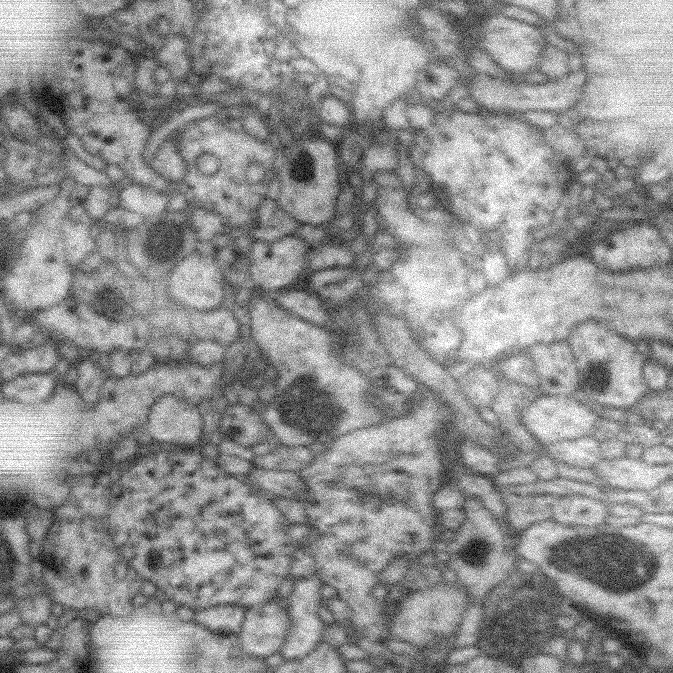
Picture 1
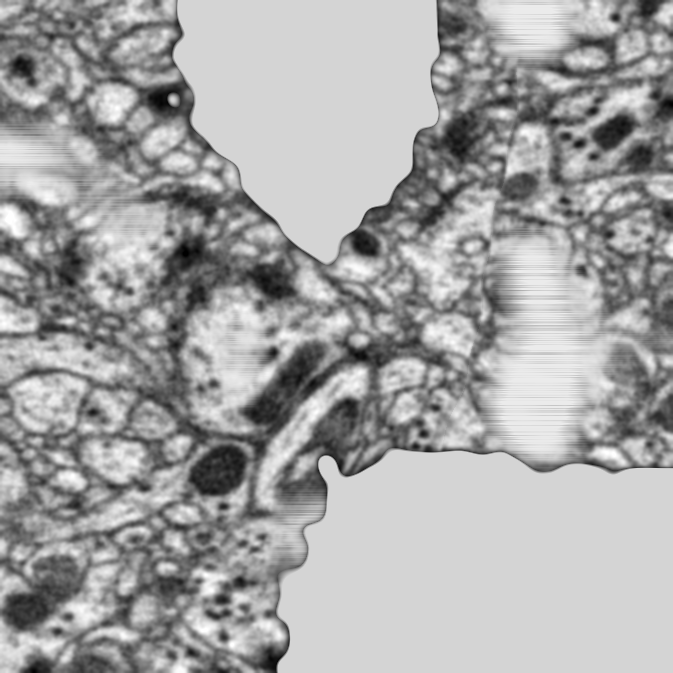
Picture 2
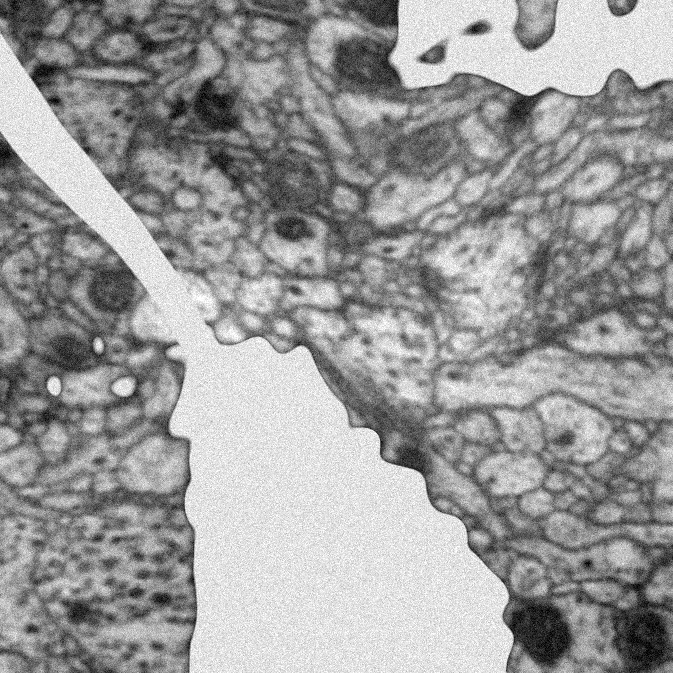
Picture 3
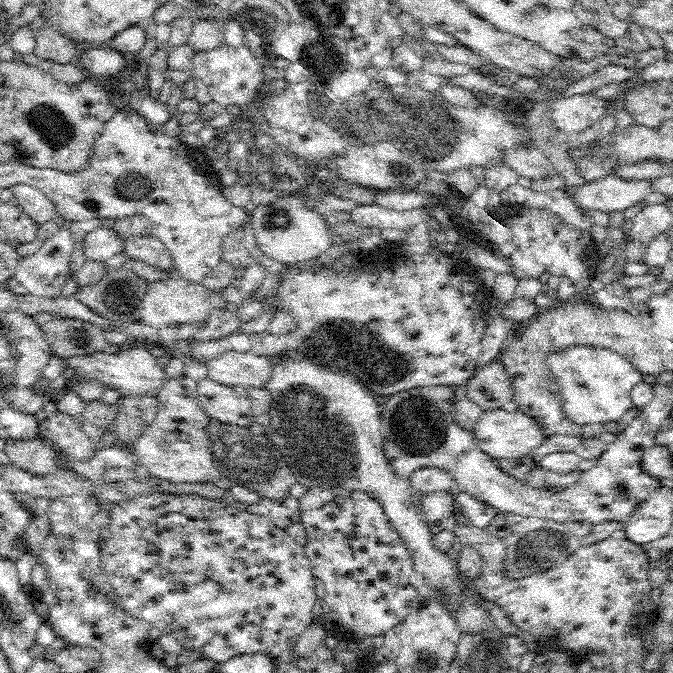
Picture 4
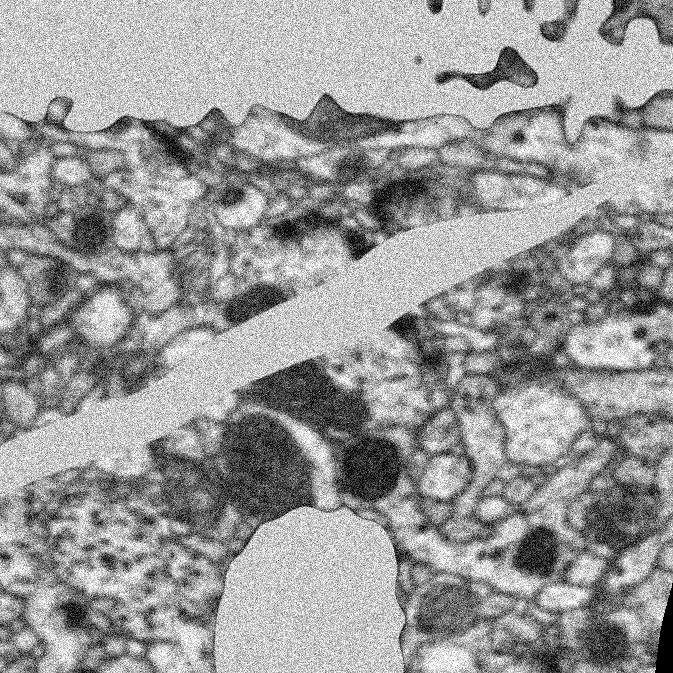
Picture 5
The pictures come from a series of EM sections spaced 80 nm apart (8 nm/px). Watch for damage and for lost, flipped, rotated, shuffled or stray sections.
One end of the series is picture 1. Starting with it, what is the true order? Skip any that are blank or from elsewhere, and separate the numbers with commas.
1, 3, 2, 4, 5

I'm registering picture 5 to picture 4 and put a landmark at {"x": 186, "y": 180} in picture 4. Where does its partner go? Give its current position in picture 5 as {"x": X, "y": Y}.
{"x": 159, "y": 159}

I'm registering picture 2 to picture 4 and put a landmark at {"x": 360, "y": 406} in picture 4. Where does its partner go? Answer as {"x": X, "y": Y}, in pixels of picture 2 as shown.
{"x": 281, "y": 442}

